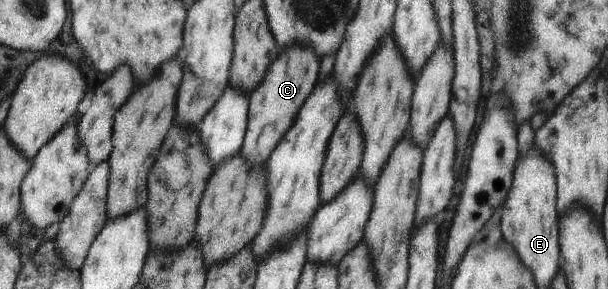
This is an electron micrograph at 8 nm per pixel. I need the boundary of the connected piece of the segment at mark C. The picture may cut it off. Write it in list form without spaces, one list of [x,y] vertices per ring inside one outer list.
[[[296,44],[283,52],[268,70],[266,77],[250,94],[250,123],[241,157],[259,168],[268,163],[271,153],[283,140],[285,133],[294,125],[297,115],[314,93],[321,70],[319,58],[308,46]]]

